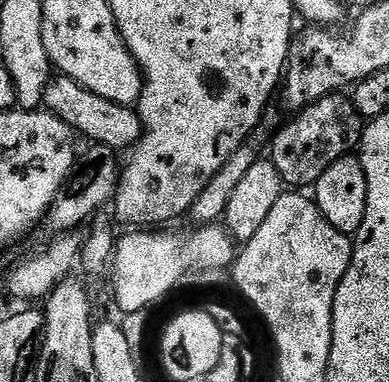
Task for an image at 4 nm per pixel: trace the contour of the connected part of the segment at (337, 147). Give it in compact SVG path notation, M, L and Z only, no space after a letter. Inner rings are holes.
M333 92L327 98L308 103L307 108L293 117L296 119L288 124L286 122L274 134L270 142L270 161L275 164L281 181L287 187L296 190L313 187L330 164L357 147L364 124L351 97L344 95L343 98L342 95L343 93Z

